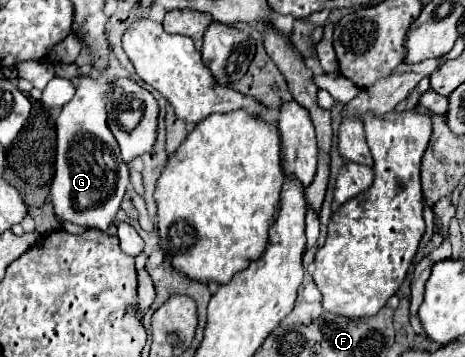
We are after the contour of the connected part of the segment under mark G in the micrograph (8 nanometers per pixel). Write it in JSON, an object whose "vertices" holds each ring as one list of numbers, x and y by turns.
{"vertices":[[56,64,55,73,66,80,78,78,78,86,76,96,62,106,56,118,56,174,50,186,54,214,86,228,106,230,116,218,130,184,130,174,118,152,118,142,106,124,104,98,114,92,114,82,82,76,76,64]]}

